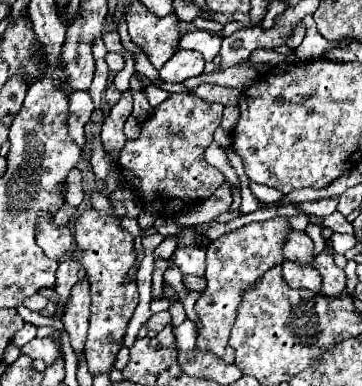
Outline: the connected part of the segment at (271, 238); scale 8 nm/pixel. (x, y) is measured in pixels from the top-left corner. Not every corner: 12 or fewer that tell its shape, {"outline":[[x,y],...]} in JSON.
{"outline":[[286,216],[252,222],[208,246],[195,304],[199,350],[234,364],[228,344],[242,294],[284,264]]}

